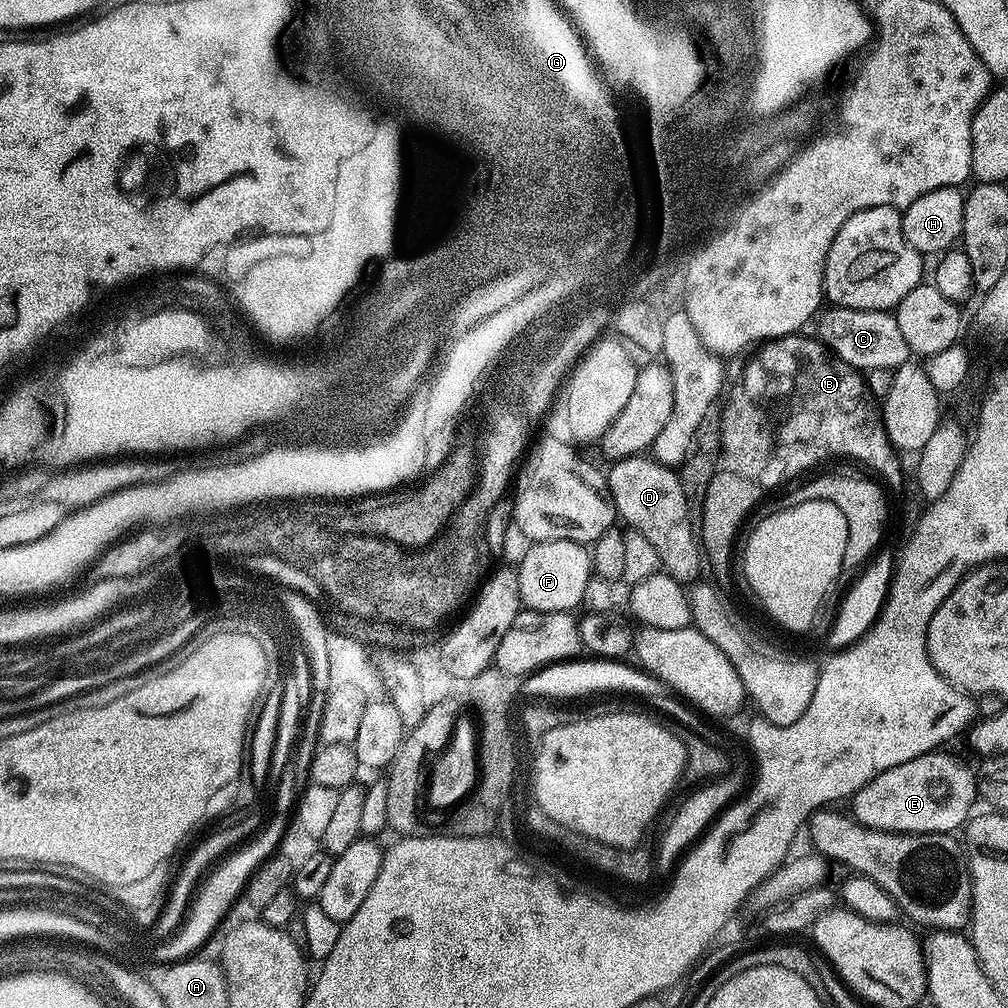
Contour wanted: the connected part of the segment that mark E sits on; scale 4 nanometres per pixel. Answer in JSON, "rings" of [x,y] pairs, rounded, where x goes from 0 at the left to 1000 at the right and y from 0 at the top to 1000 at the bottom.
{"rings":[[[940,744],[920,746],[911,752],[903,752],[903,756],[895,756],[895,760],[887,760],[875,768],[871,768],[859,780],[855,780],[844,791],[843,803],[848,816],[858,821],[867,821],[871,825],[938,825],[947,826],[947,821],[955,822],[965,805],[964,797],[969,797],[968,766],[960,763],[952,754],[947,754]]]}

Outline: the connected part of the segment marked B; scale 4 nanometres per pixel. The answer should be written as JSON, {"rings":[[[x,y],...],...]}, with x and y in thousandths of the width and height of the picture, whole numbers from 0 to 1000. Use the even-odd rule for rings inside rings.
{"rings":[[[799,331],[771,333],[768,337],[755,340],[753,342],[752,348],[749,350],[750,354],[756,355],[756,357],[758,357],[758,361],[762,363],[762,367],[766,367],[766,371],[774,371],[774,373],[772,373],[772,379],[782,379],[782,381],[784,381],[784,379],[788,379],[788,383],[790,383],[790,385],[794,385],[794,383],[798,385],[798,433],[796,433],[796,437],[794,437],[794,435],[792,435],[792,429],[790,429],[790,437],[792,437],[792,440],[790,440],[789,449],[792,450],[792,453],[787,452],[788,462],[784,467],[782,467],[781,471],[786,474],[793,473],[795,469],[798,468],[799,464],[804,463],[805,460],[809,460],[809,462],[813,461],[814,456],[816,456],[818,453],[818,449],[830,448],[835,454],[841,455],[842,452],[843,455],[854,456],[854,458],[857,459],[859,463],[866,464],[866,466],[870,468],[868,471],[872,473],[872,475],[876,477],[876,479],[880,481],[882,485],[884,485],[883,483],[894,483],[893,485],[896,485],[898,483],[897,476],[899,476],[899,469],[893,465],[893,453],[891,451],[891,445],[886,442],[886,440],[883,438],[883,435],[879,431],[874,402],[871,400],[870,394],[866,393],[865,388],[861,385],[861,379],[858,370],[845,362],[841,362],[839,358],[833,357],[832,354],[830,354],[828,350],[826,350],[824,346],[820,344],[820,342],[814,340],[813,336],[807,335],[805,333],[805,337],[804,334],[798,332]]]}

